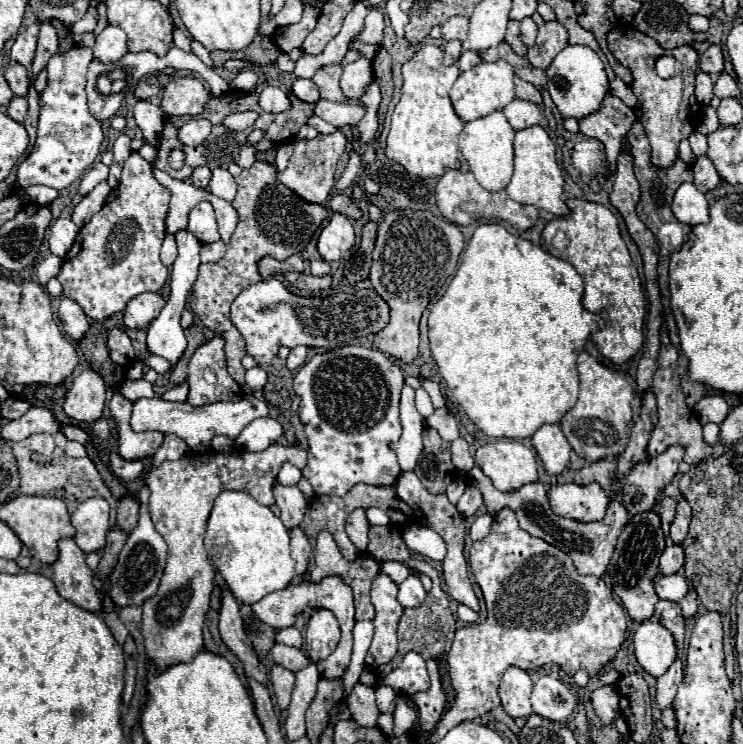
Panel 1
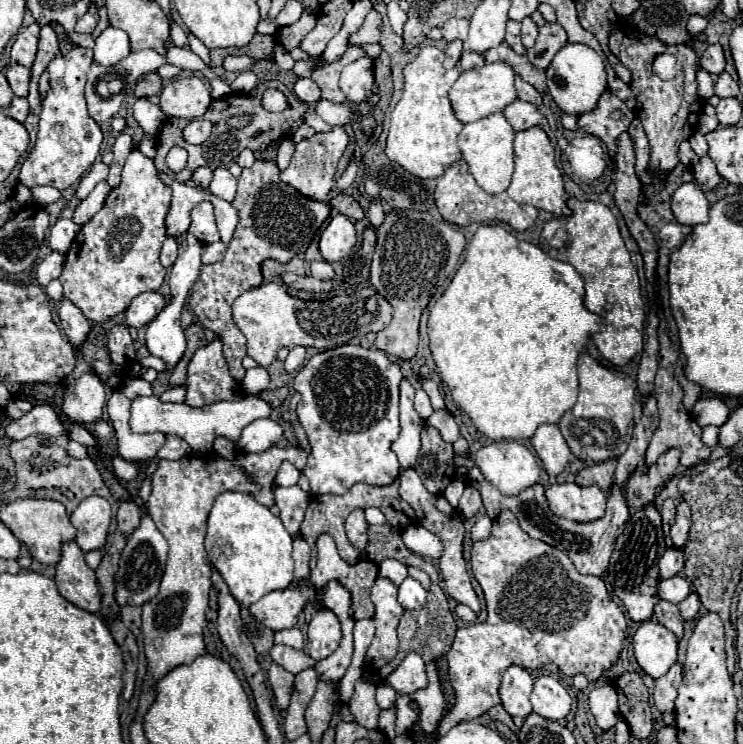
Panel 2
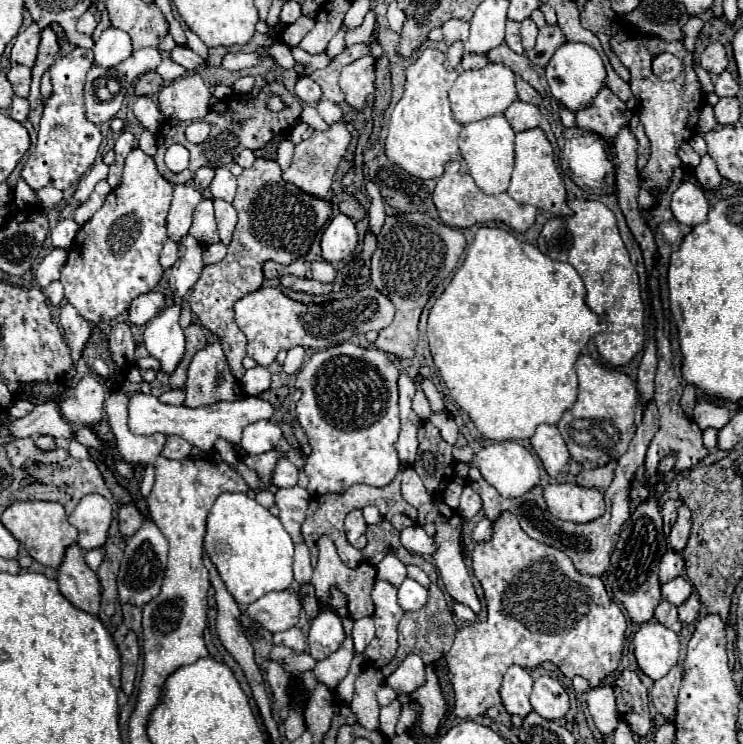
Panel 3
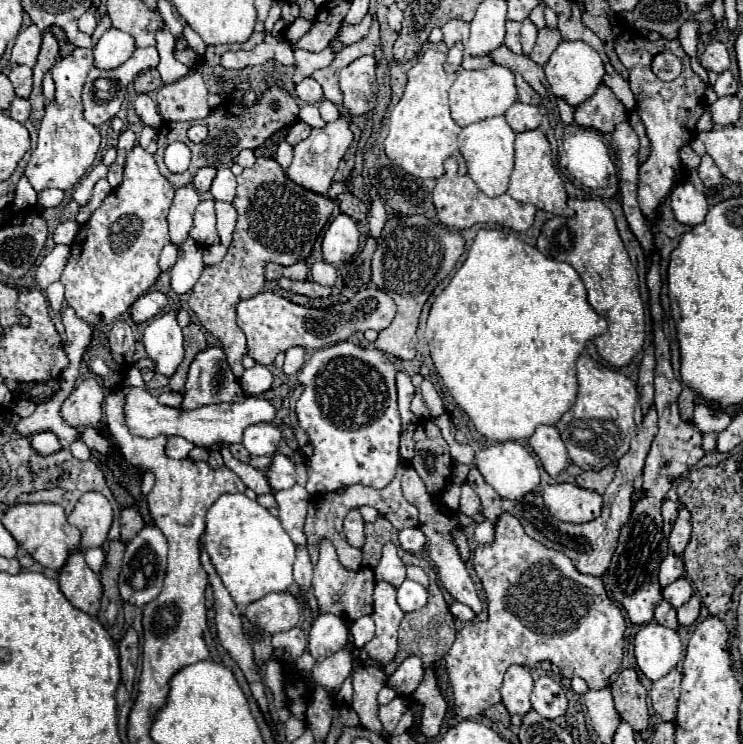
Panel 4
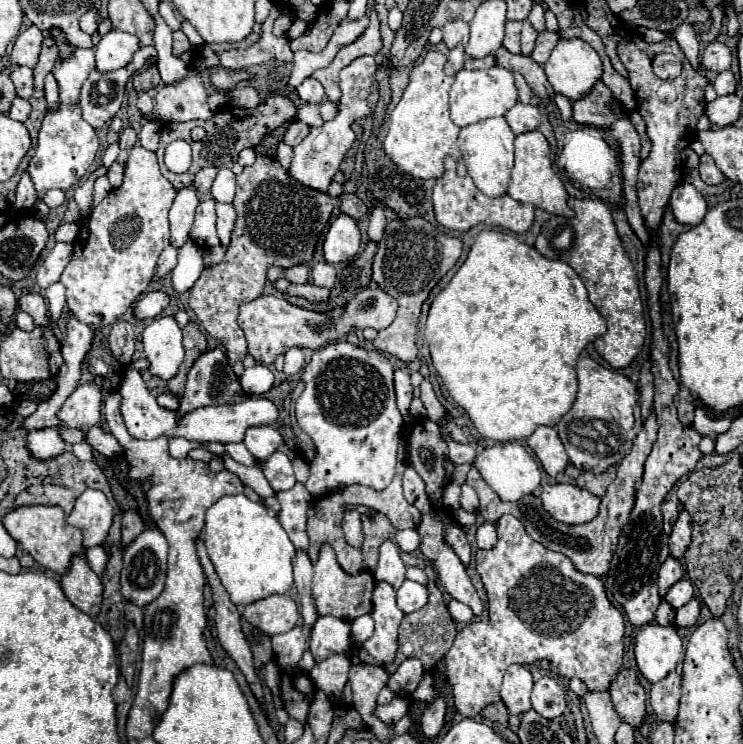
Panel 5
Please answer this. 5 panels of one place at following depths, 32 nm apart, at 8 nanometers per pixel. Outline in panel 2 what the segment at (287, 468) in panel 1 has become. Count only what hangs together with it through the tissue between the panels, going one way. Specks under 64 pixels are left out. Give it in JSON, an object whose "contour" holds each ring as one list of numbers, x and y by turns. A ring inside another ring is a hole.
{"contour":[[282,462,278,472,276,472,276,478,274,478,274,484,276,486,294,486,298,482,298,476,300,476,300,470,290,464,290,462]]}

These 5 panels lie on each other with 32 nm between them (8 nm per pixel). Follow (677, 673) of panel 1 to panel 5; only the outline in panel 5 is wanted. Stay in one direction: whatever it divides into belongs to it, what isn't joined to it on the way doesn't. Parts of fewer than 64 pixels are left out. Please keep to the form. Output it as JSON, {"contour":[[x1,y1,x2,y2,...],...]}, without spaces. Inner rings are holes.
{"contour":[[670,672,664,680,652,684,650,704,658,720,674,722,678,716,678,700,680,700,680,676,676,672]]}

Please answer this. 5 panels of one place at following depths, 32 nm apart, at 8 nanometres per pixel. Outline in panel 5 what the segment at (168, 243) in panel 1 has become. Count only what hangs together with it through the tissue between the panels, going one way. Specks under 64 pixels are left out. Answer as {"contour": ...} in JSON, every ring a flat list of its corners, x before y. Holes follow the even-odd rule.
{"contour":[[166,246,158,258,158,264,156,264,156,272,152,276,152,282,158,282,158,280,164,280,166,274,170,274,174,270,174,266,178,264,176,260,178,256,178,250,172,248,172,246]]}

